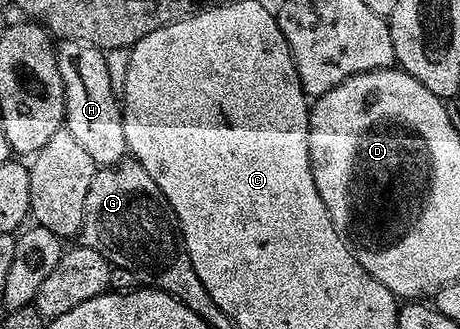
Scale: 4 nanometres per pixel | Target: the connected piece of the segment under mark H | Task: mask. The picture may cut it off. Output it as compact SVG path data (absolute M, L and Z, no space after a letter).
M62 39L56 45L60 79L64 79L66 120L64 128L92 155L95 166L117 165L127 160L128 150L124 139L122 105L119 94L112 91L112 79L108 79L106 54L97 45L86 41Z

